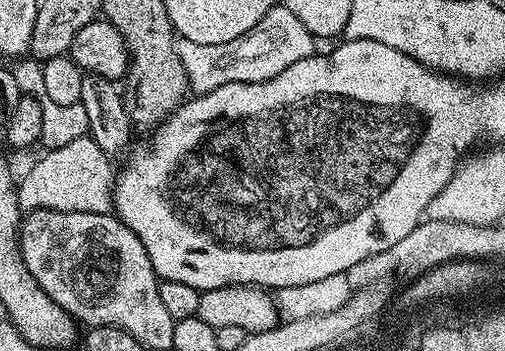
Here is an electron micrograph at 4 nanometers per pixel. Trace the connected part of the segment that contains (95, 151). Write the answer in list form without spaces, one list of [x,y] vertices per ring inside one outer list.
[[[90,135],[74,138],[71,143],[56,149],[47,149],[45,154],[18,184],[19,206],[22,210],[52,209],[55,212],[93,212],[108,213],[113,209],[113,172],[112,162],[97,147]]]

